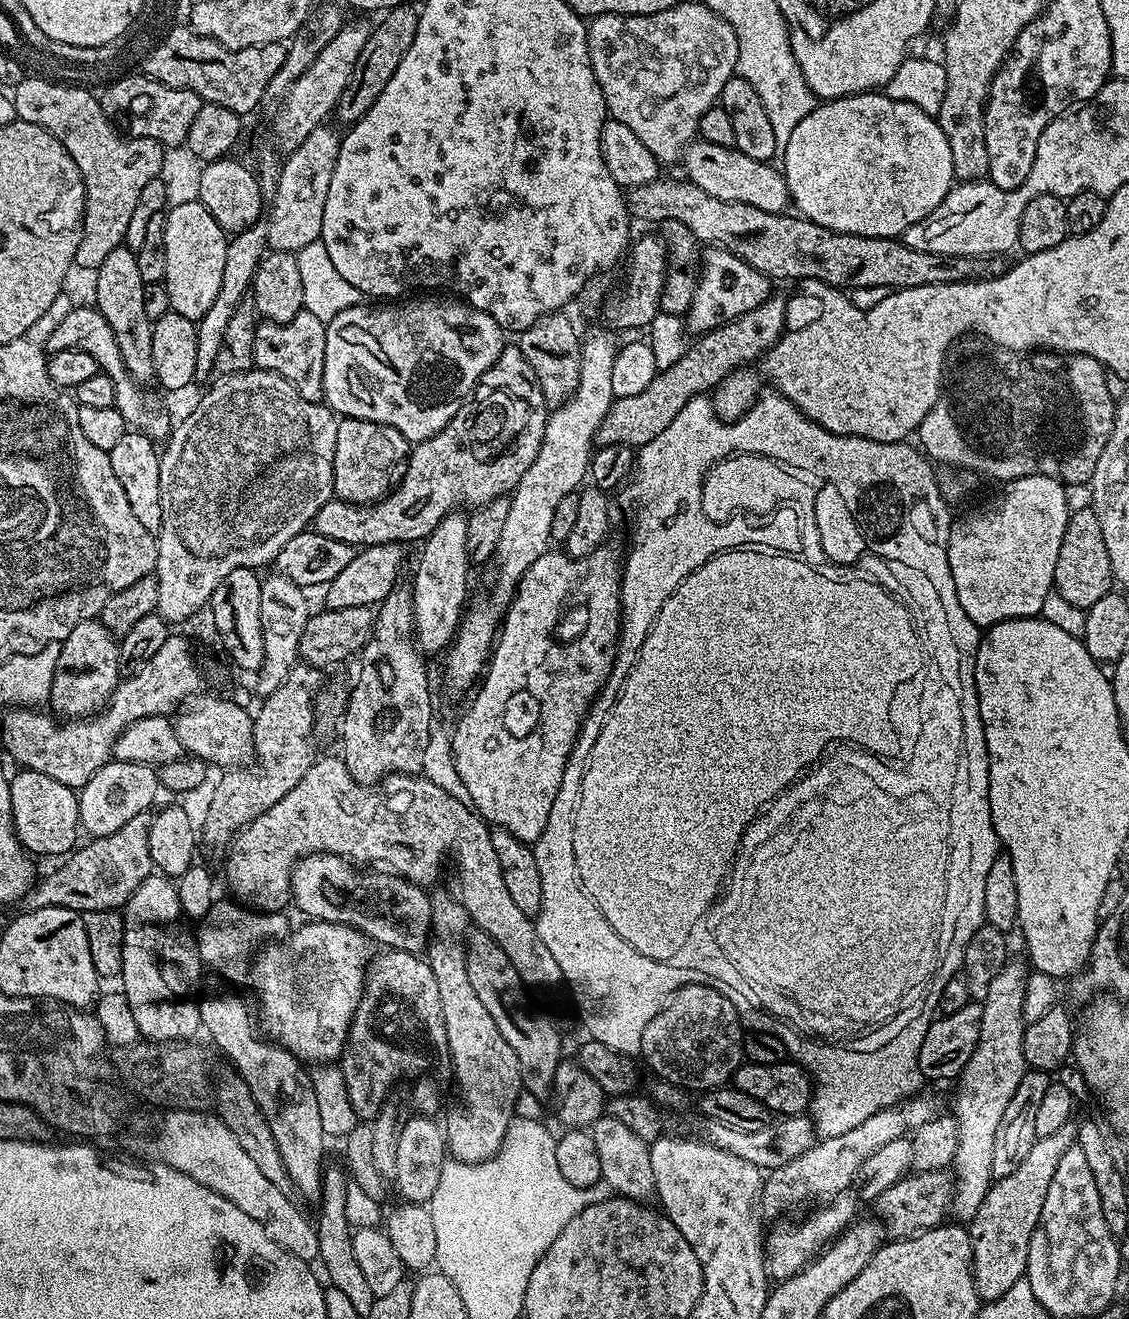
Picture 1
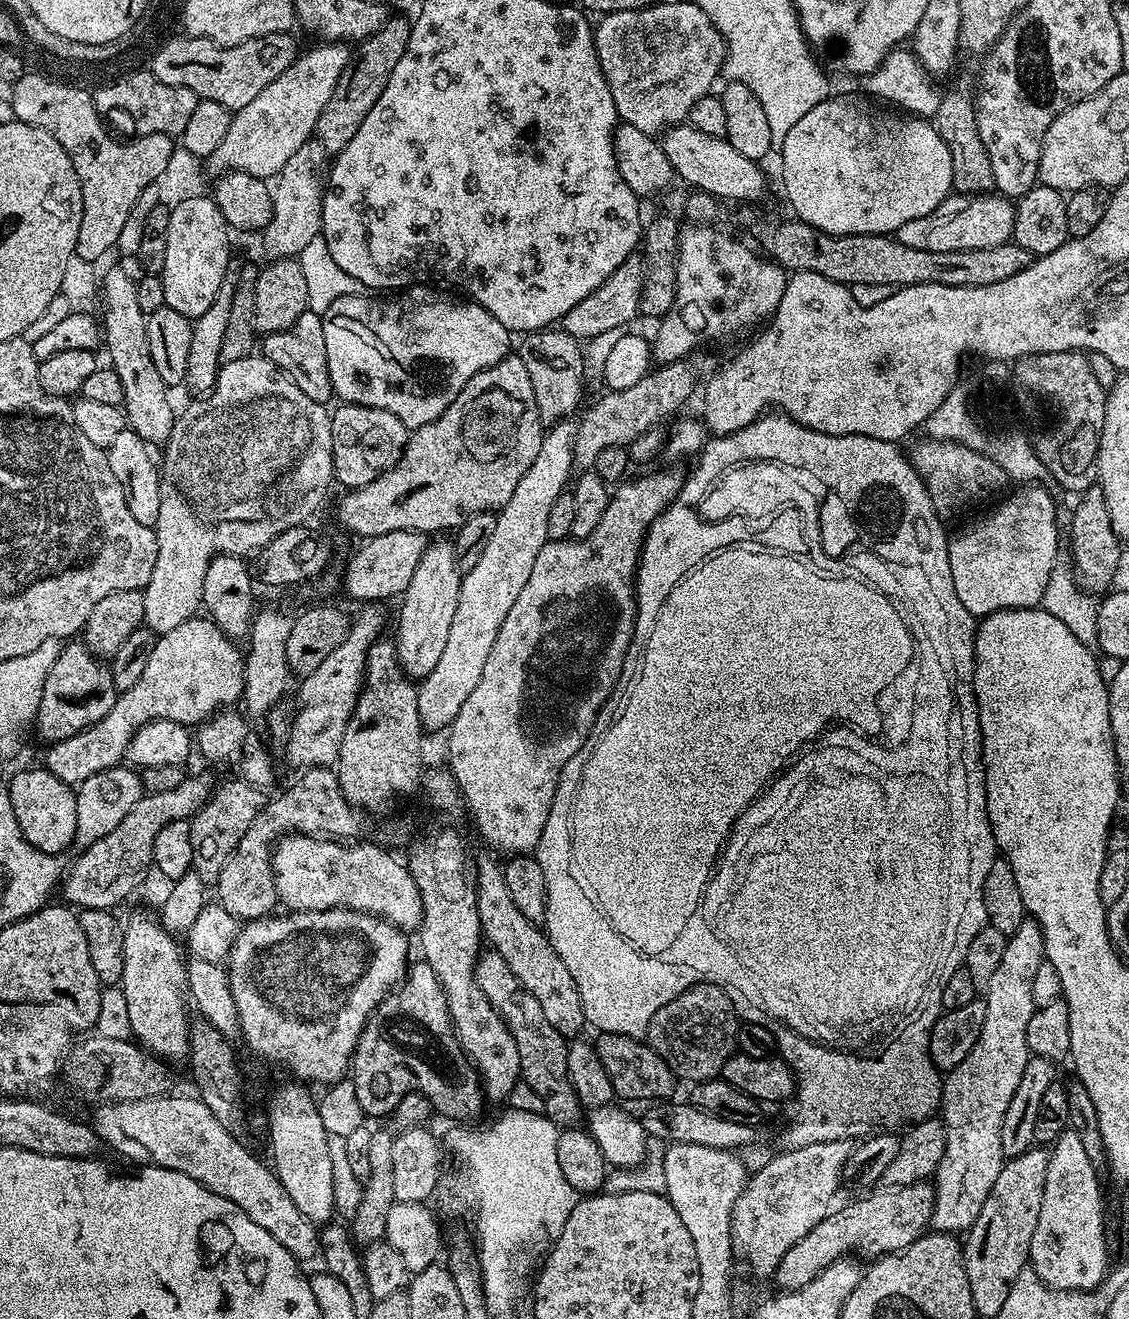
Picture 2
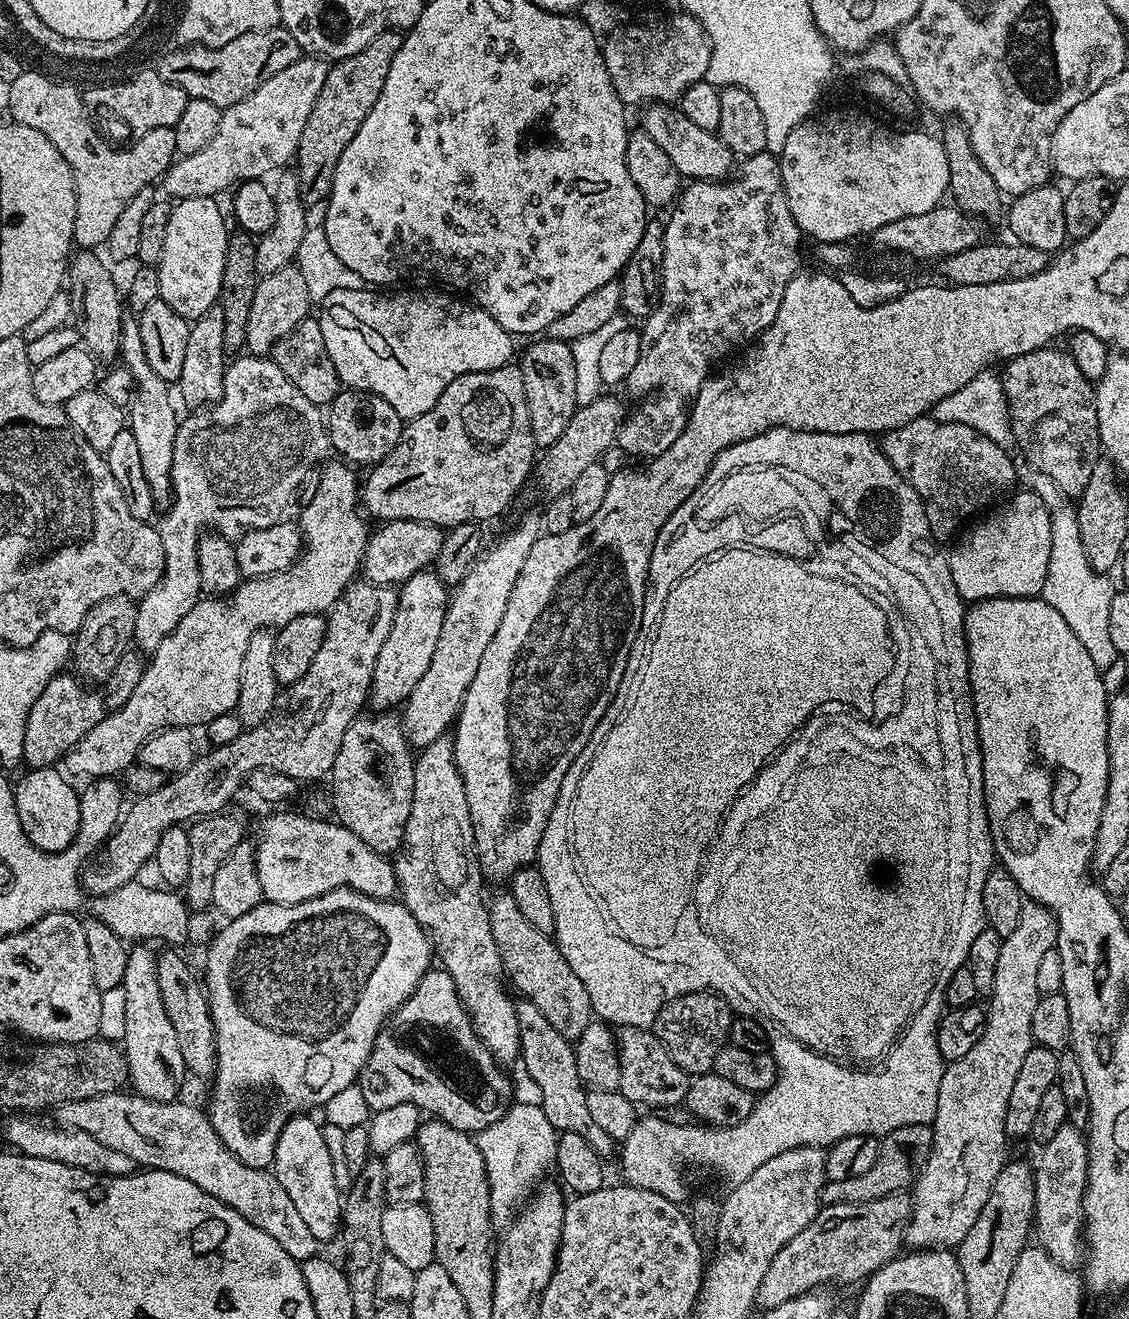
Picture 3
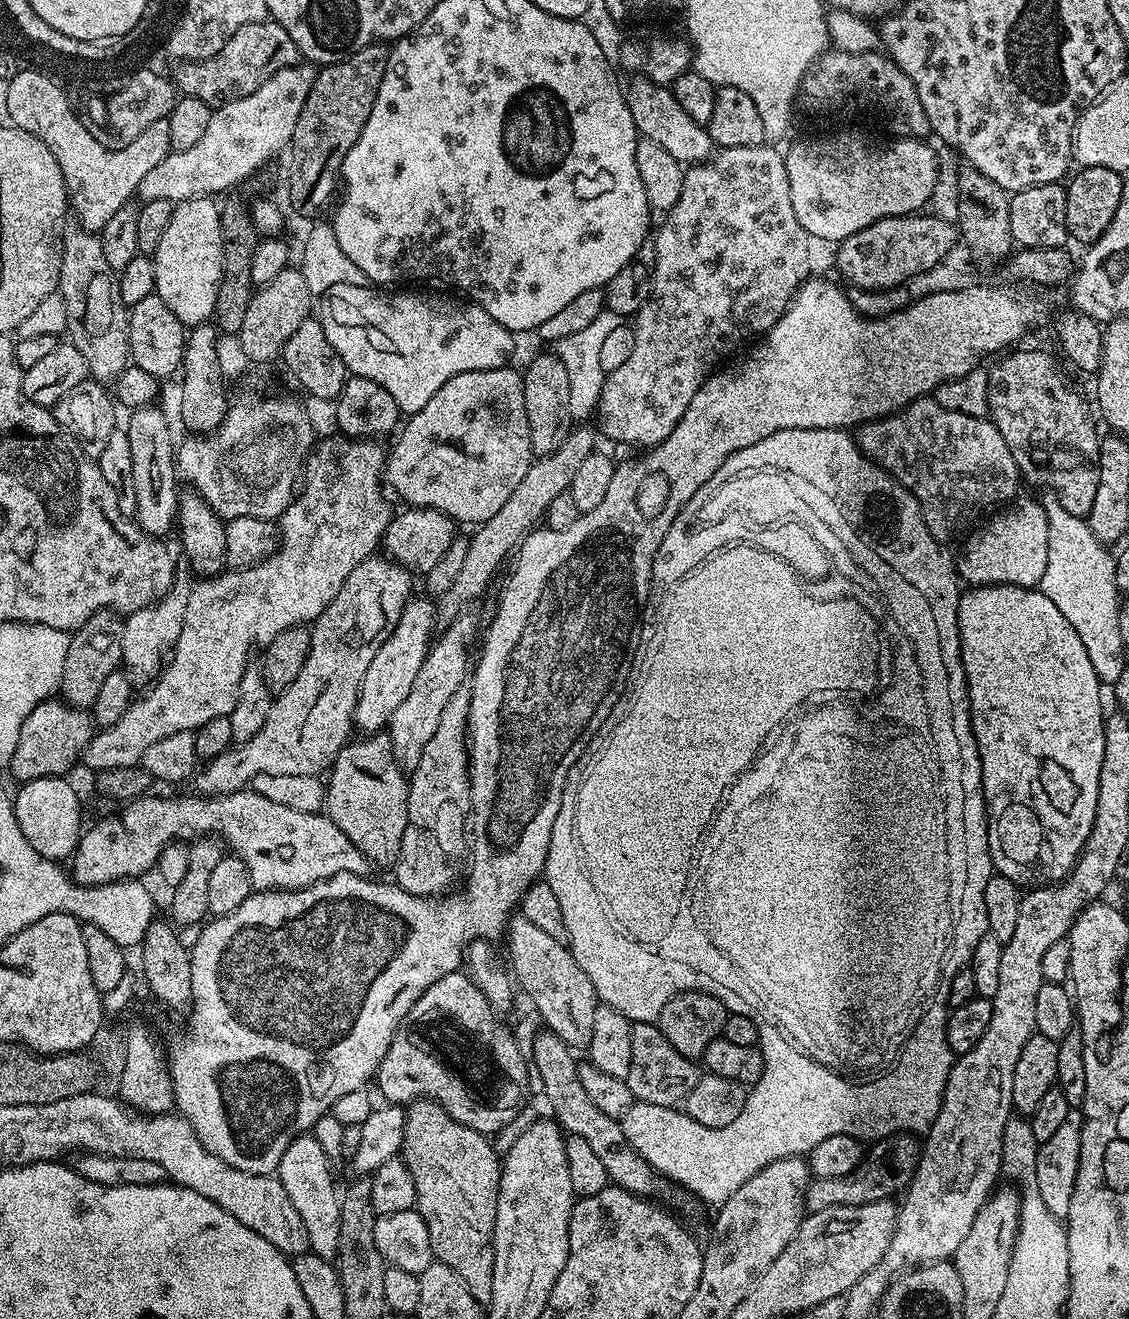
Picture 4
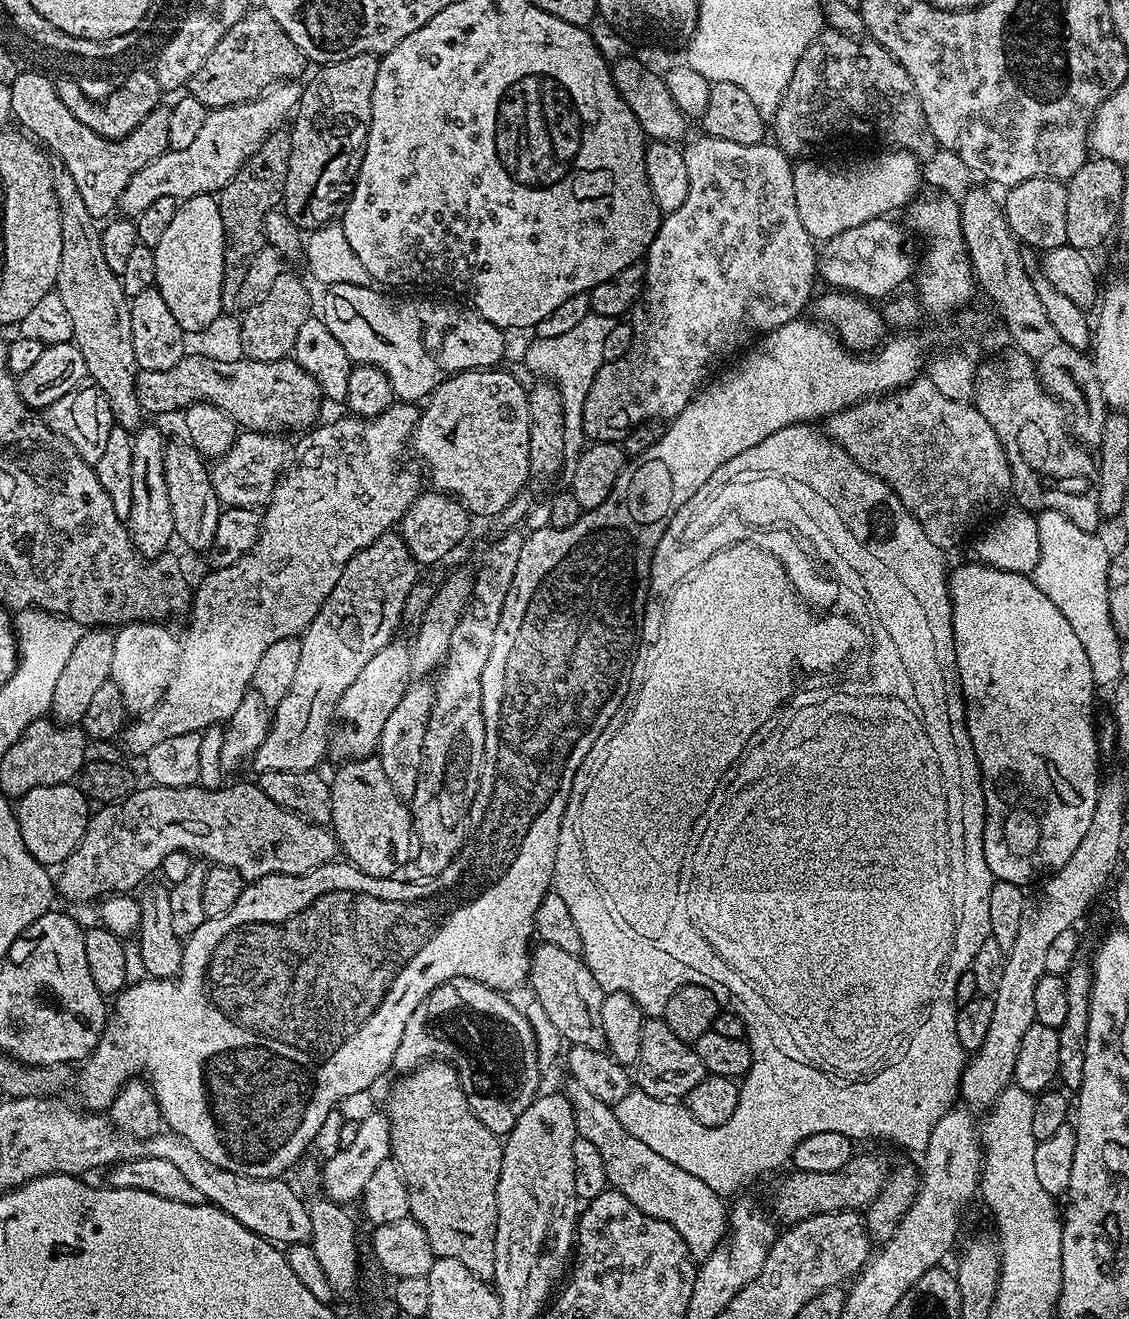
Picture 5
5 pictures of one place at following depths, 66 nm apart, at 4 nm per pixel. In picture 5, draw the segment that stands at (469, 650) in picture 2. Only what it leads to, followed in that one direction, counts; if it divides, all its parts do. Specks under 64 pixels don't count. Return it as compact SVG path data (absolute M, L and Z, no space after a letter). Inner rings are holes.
M427 679L409 683L402 694L402 702L394 706L390 718L386 718L386 726L382 730L378 759L382 762L382 770L386 770L386 778L390 778L390 786L402 798L410 798L418 786L420 763L424 757L424 739L428 729L428 719L436 697L435 687Z

